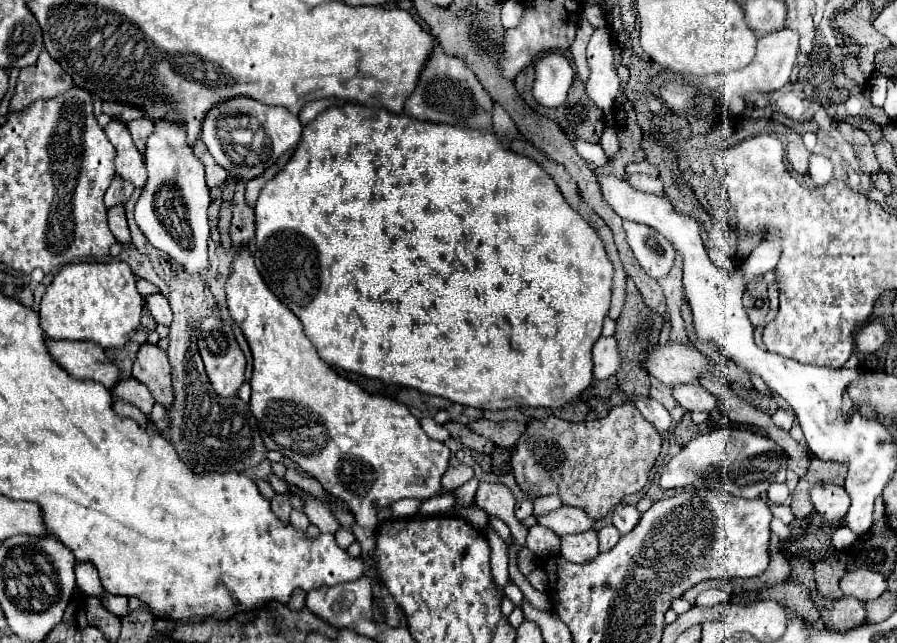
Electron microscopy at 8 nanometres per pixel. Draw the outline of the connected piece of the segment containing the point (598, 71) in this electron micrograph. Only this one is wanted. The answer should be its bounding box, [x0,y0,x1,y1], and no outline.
[586,27,618,113]

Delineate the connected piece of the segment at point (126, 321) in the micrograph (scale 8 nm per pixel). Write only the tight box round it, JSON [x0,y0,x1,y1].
[40,263,142,349]

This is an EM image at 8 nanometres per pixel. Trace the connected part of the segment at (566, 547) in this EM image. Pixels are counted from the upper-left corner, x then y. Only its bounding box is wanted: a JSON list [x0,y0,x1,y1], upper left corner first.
[560,529,600,563]

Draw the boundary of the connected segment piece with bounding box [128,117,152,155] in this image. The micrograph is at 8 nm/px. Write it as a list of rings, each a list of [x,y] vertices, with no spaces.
[[[134,119],[134,121],[130,121],[128,123],[128,129],[130,129],[130,133],[132,133],[132,139],[134,139],[134,145],[138,147],[138,151],[144,155],[144,151],[146,151],[146,139],[148,139],[148,135],[152,133],[152,121],[148,121],[148,119]]]

